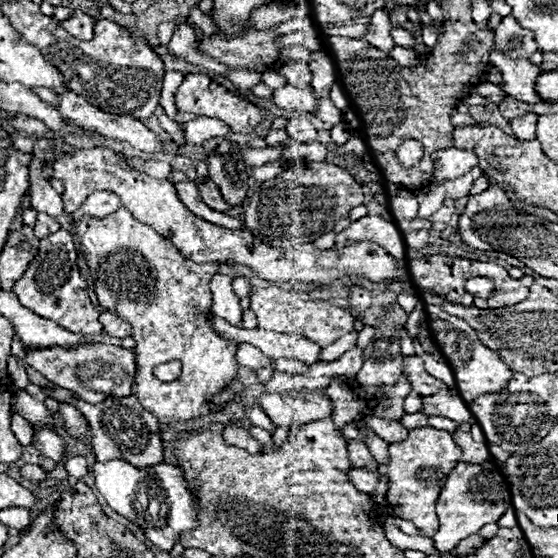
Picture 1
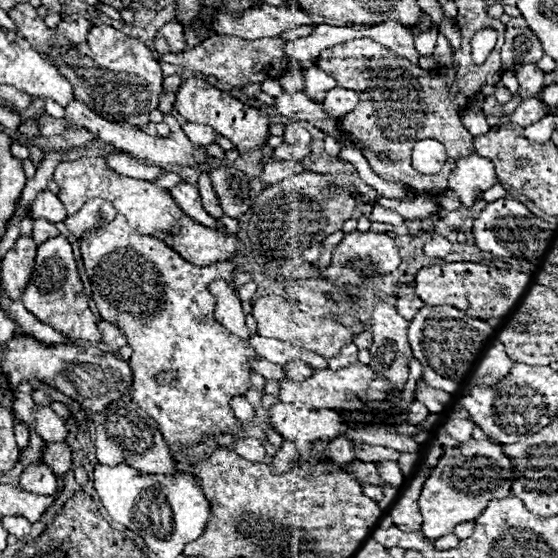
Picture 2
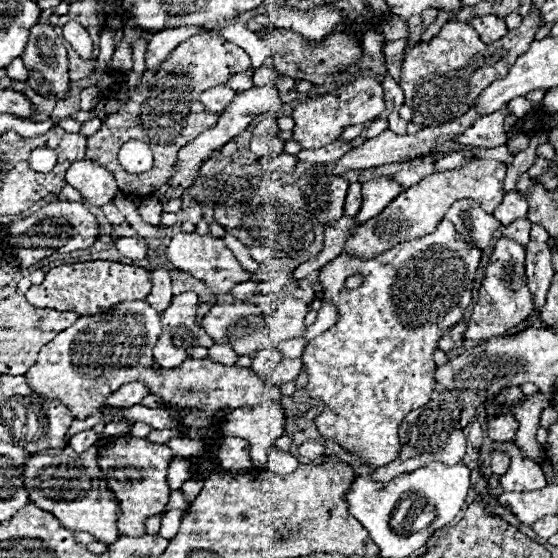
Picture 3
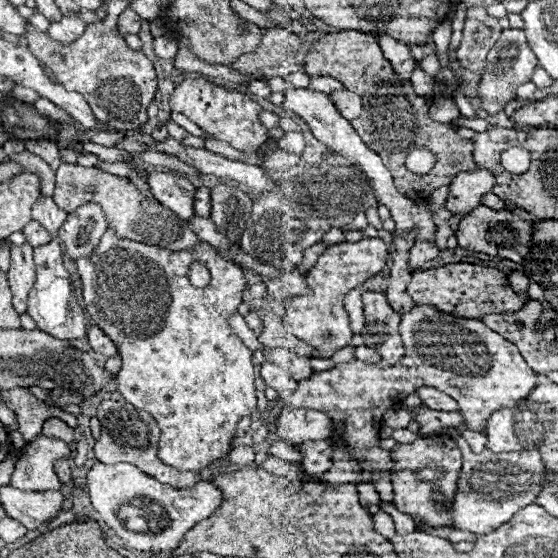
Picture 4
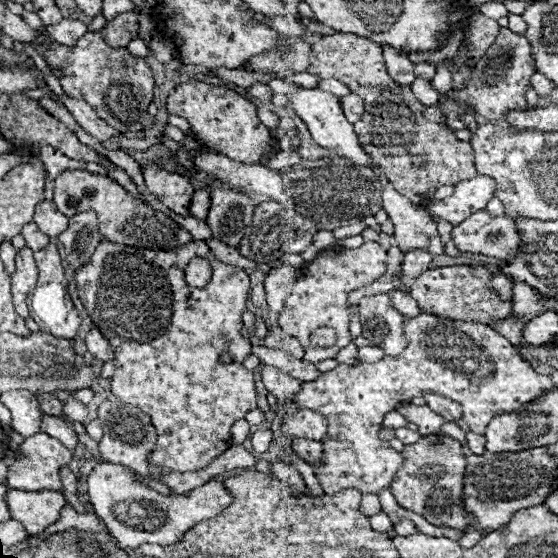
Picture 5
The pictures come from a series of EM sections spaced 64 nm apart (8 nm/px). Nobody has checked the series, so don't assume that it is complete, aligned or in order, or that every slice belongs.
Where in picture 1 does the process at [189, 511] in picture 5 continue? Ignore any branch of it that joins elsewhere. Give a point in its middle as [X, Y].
[157, 499]

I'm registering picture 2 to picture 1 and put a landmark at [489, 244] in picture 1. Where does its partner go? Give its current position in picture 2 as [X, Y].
[509, 248]

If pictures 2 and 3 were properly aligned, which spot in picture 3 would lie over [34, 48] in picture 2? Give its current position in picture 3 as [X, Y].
[525, 47]

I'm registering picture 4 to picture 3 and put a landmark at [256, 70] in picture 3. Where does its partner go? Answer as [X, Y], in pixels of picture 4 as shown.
[301, 70]

